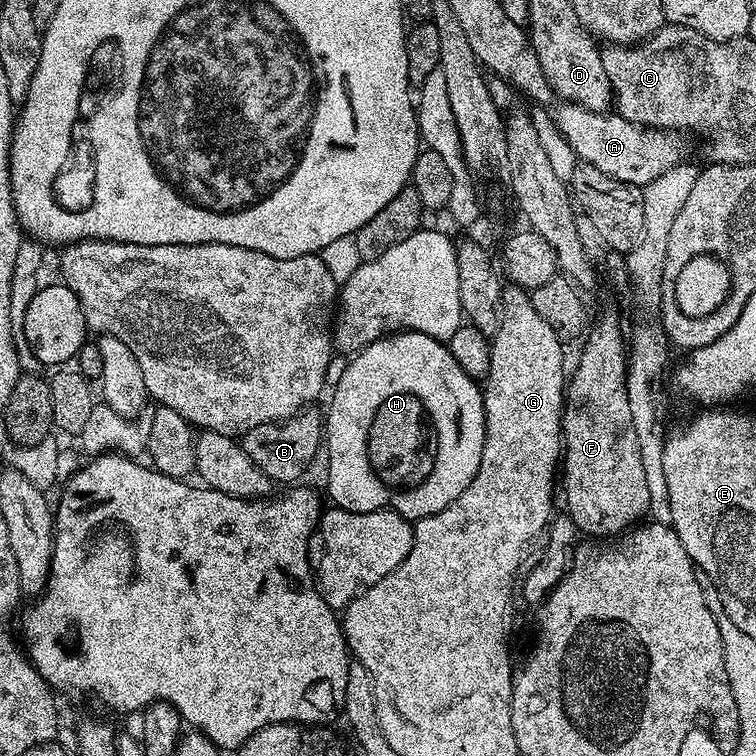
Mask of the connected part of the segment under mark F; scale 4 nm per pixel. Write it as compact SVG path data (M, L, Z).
M612 306L604 309L600 316L593 321L593 324L587 331L585 342L582 352L578 358L578 362L574 368L574 372L569 375L566 387L565 387L565 401L564 401L564 414L561 420L561 435L562 435L562 488L564 484L564 494L566 496L566 512L574 522L577 531L579 533L584 532L583 535L592 538L610 538L614 535L619 535L623 531L627 531L630 527L633 527L638 521L641 521L648 513L650 504L650 495L647 487L647 481L644 473L644 467L642 465L642 459L640 457L640 448L638 448L638 440L634 431L634 425L632 423L630 402L626 397L625 376L628 373L628 344L626 336L622 334L622 322L620 320L619 312Z

